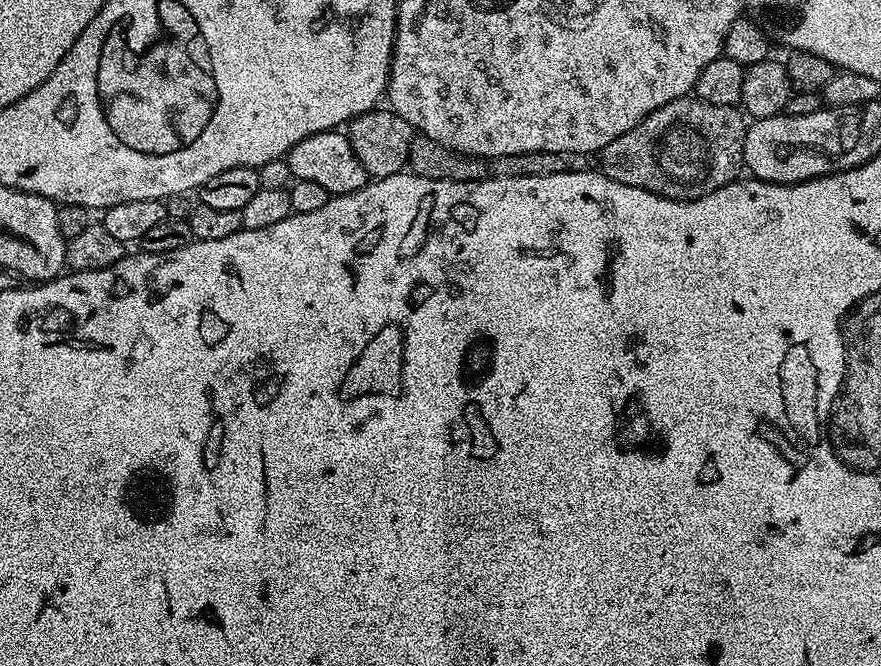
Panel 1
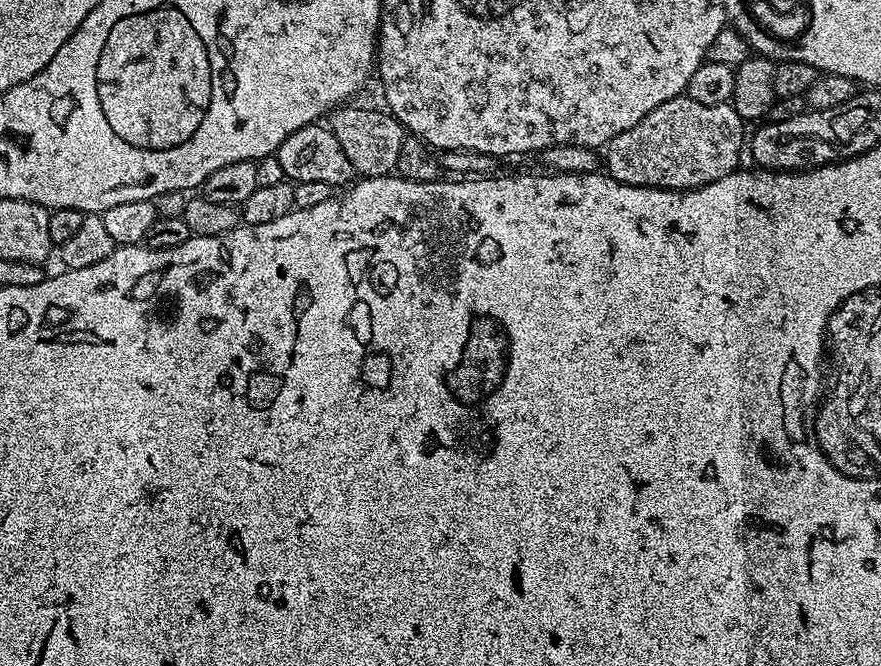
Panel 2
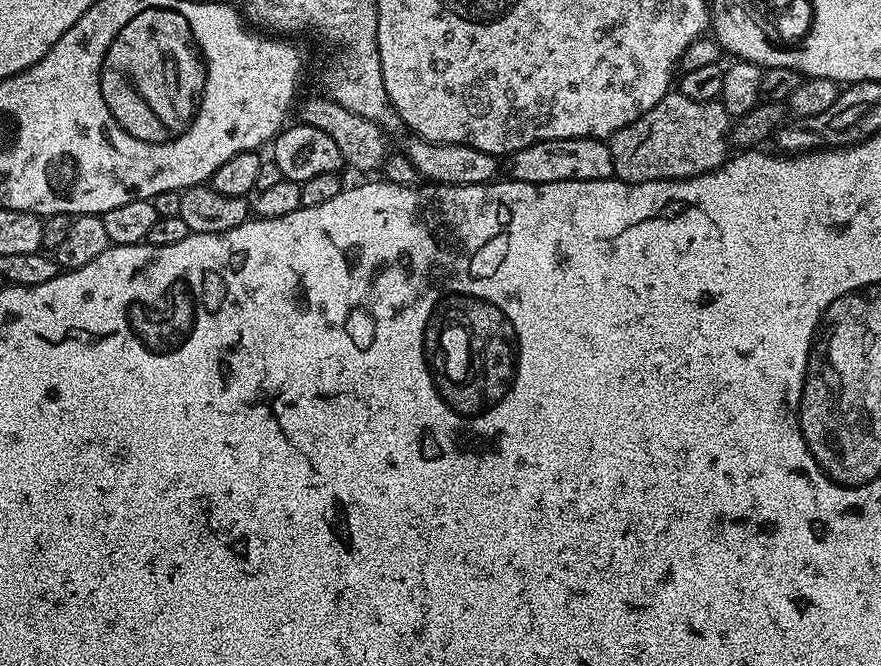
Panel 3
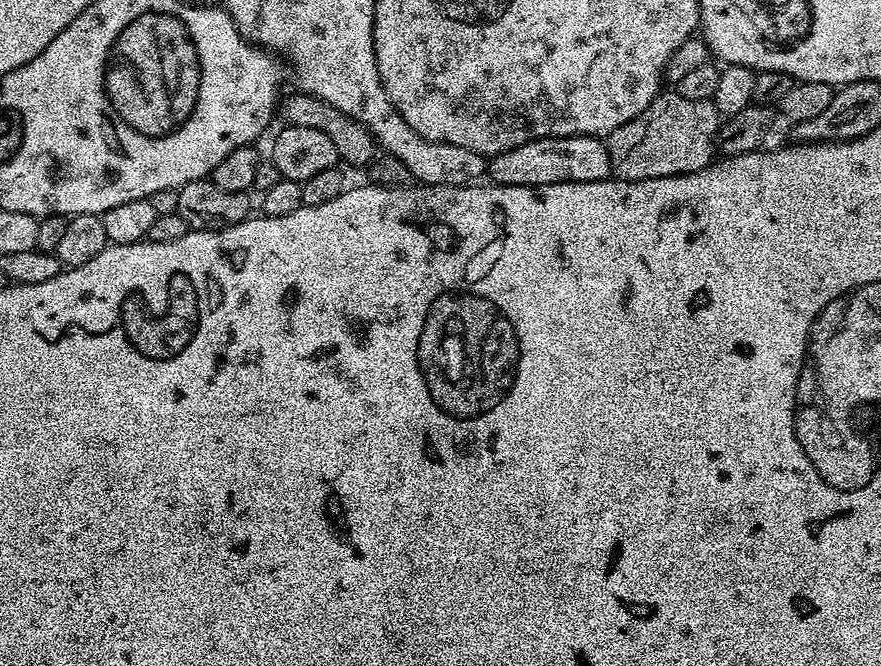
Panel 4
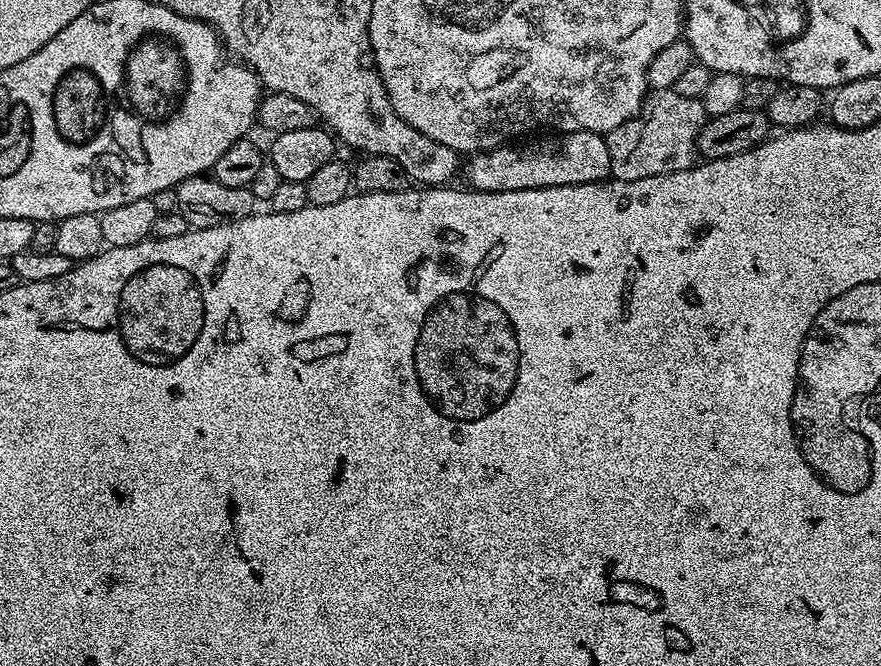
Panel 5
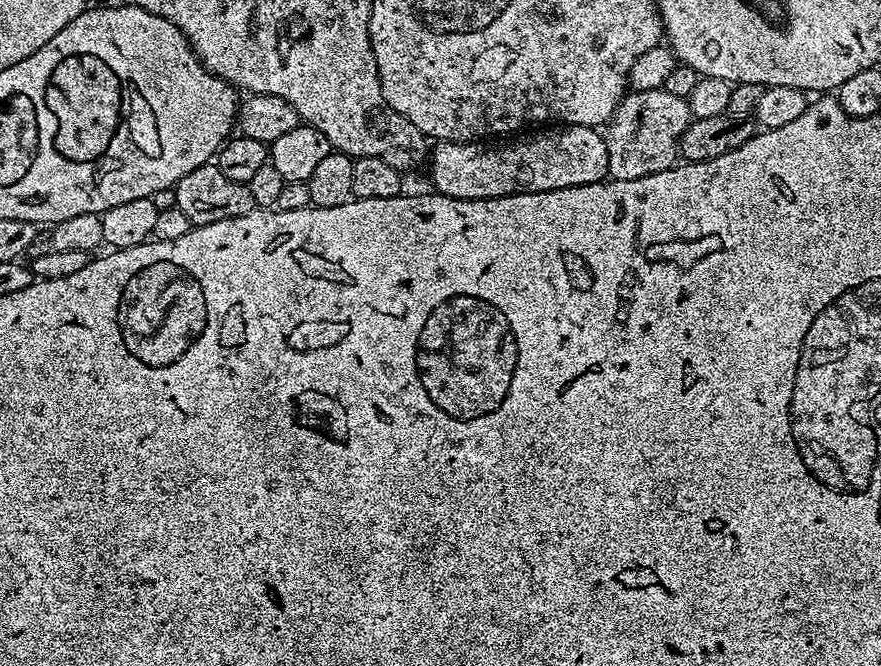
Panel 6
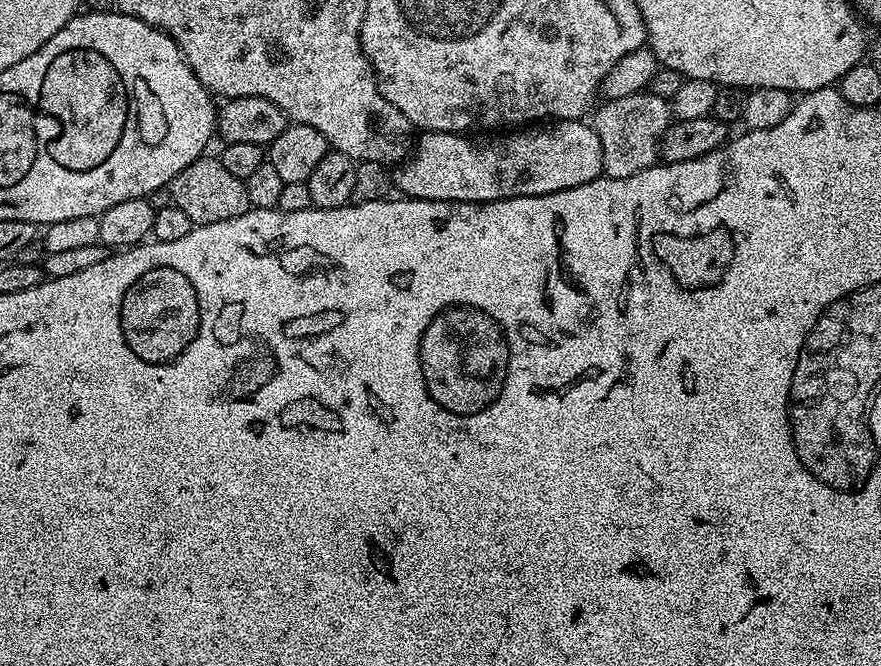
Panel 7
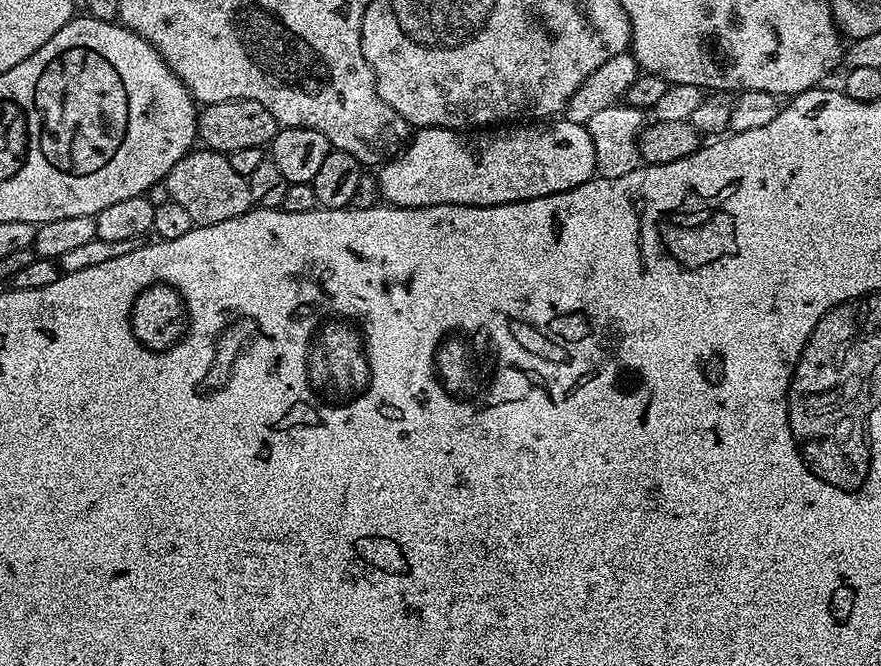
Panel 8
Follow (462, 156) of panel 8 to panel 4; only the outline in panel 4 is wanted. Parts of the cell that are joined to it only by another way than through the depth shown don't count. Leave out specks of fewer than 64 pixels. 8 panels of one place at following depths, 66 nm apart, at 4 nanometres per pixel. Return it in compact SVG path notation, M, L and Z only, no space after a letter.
M547 136L545 140L531 140L514 150L491 157L490 176L495 183L513 184L536 188L539 184L561 184L562 182L598 182L607 180L613 175L608 145L603 139L595 136Z

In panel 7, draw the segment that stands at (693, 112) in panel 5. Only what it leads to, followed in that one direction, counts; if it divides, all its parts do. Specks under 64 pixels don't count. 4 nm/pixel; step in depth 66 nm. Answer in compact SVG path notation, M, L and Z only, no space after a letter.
M645 90L626 98L604 100L595 112L594 127L598 142L602 142L603 175L630 178L630 174L638 174L657 163L660 139L674 120L669 101L658 98L651 90Z

